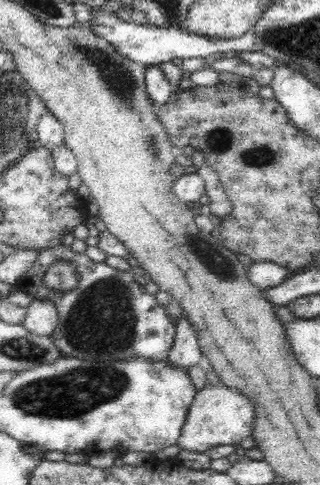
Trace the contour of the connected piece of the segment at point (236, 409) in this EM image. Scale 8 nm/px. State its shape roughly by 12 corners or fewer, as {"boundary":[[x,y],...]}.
{"boundary":[[222,384],[196,392],[176,444],[239,447],[257,407]]}

